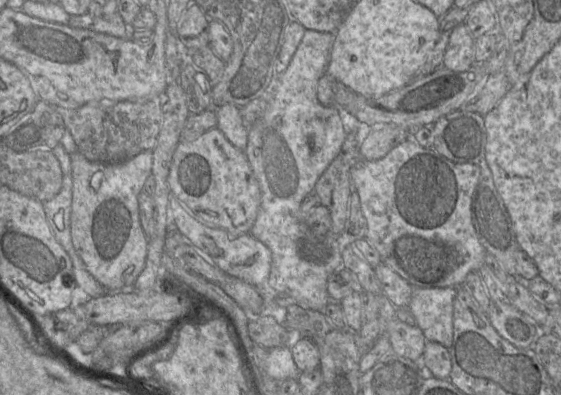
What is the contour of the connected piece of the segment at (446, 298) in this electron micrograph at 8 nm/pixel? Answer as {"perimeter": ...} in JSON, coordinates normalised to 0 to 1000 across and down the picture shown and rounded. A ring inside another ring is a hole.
{"perimeter":[[[734,727],[733,759],[725,775],[759,863],[775,863],[800,881],[807,858],[807,765],[815,727],[752,729]]]}

